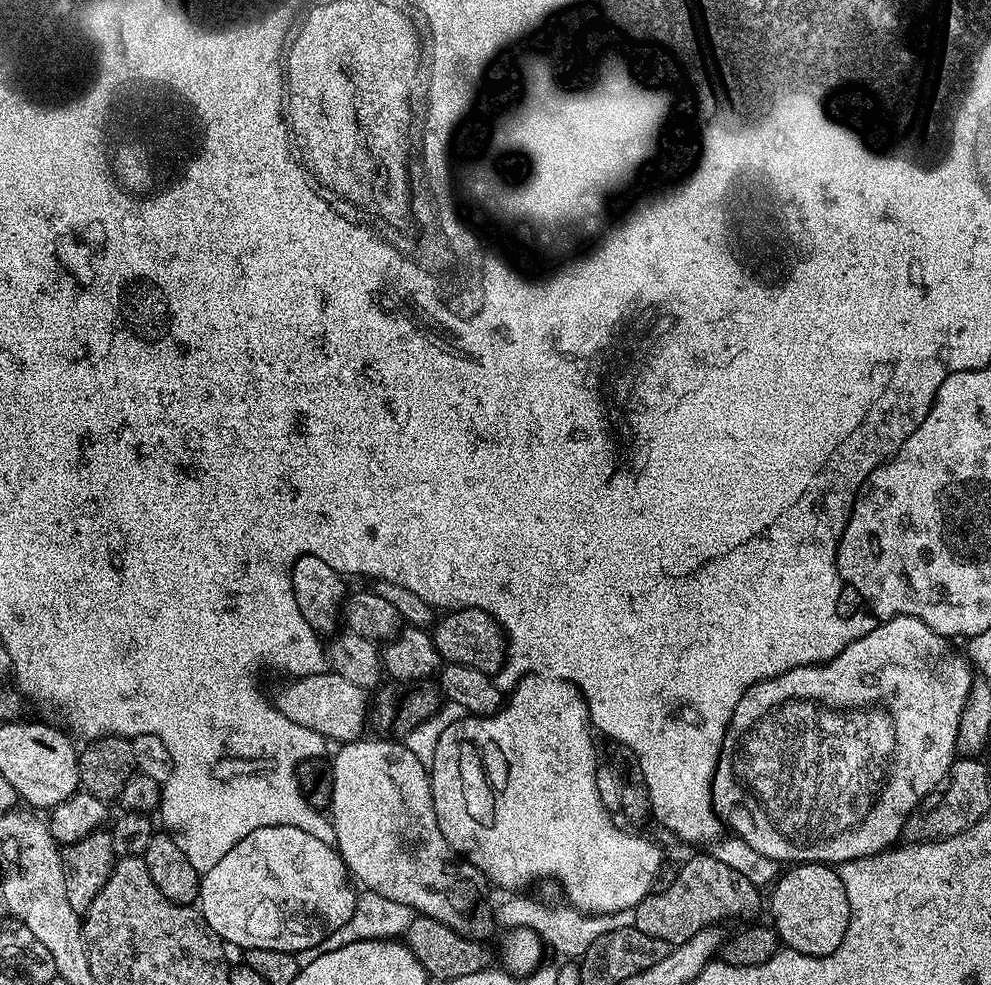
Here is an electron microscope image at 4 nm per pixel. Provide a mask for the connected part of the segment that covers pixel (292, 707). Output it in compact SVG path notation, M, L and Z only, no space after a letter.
M325 670L309 671L306 676L298 676L287 681L274 695L274 707L290 722L307 728L309 733L325 736L328 740L337 740L337 745L350 744L365 735L364 727L370 724L370 696L367 691L354 682L346 682L342 674Z

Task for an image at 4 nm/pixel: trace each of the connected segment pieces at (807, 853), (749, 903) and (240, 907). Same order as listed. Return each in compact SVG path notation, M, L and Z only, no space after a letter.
M891 616L888 620L880 620L877 625L865 636L857 635L846 650L824 664L798 666L750 686L746 694L742 694L738 706L734 706L734 718L728 727L712 779L712 807L721 821L740 835L746 847L753 848L768 860L789 860L787 863L792 866L804 863L839 866L863 856L877 856L891 849L899 841L896 839L904 836L908 817L919 809L925 798L931 797L949 779L952 764L958 758L956 739L960 715L974 683L973 665L963 651L955 652L952 649L953 641L949 637L939 636L918 618Z
M692 856L680 868L680 873L664 889L653 890L634 909L634 927L650 938L662 938L669 946L675 946L694 938L700 930L723 925L723 920L744 920L760 908L760 892L756 884L744 872L739 872L732 864L719 860L716 856Z
M262 826L246 834L246 838L242 838L242 842L238 842L238 846L230 850L230 854L218 858L218 862L214 862L214 866L210 866L210 870L201 875L198 907L200 913L206 918L210 930L214 930L214 934L218 934L225 944L233 944L245 950L257 948L301 954L300 952L306 951L307 948L319 949L328 936L334 934L338 926L344 925L350 918L350 914L354 914L358 892L357 889L352 889L351 883L353 884L353 881L350 879L348 868L344 865L344 859L340 857L333 845L322 842L322 838L314 838L314 834L306 834L306 830L298 830L298 826Z

